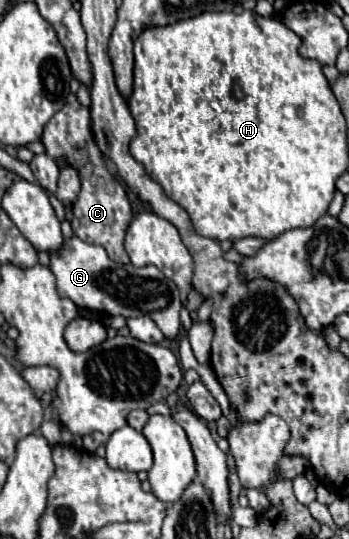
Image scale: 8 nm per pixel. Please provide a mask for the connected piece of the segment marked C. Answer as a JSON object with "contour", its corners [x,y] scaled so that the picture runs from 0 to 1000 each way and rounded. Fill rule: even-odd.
{"contour":[[[212,176],[189,184],[189,195],[155,210],[155,217],[138,224],[120,265],[132,269],[132,284],[160,295],[160,302],[178,310],[178,291],[201,291],[201,302],[223,314],[235,351],[223,358],[223,369],[212,377],[212,406],[206,406],[206,429],[246,451],[292,455],[309,469],[309,477],[332,488],[372,488],[361,466],[355,466],[355,429],[378,406],[372,373],[361,365],[361,354],[338,336],[327,336],[321,321],[309,317],[298,291],[287,276],[275,273],[264,247],[258,247],[258,206],[223,191]],[[315,340],[327,340],[327,358],[309,351]]]}

